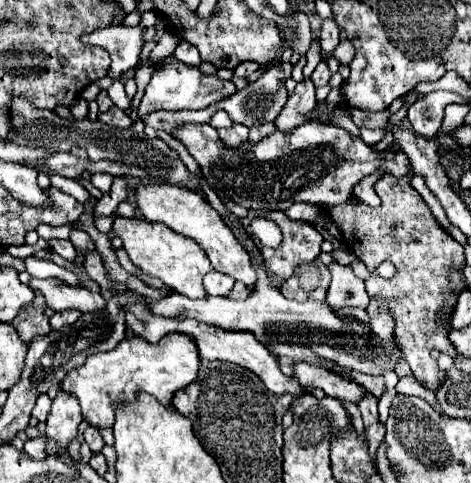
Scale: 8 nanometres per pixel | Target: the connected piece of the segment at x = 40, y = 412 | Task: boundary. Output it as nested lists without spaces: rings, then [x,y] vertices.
[[[41,394],[41,396],[37,398],[35,408],[33,408],[33,416],[35,416],[39,422],[45,422],[49,410],[51,410],[51,398],[49,398],[47,394]]]

